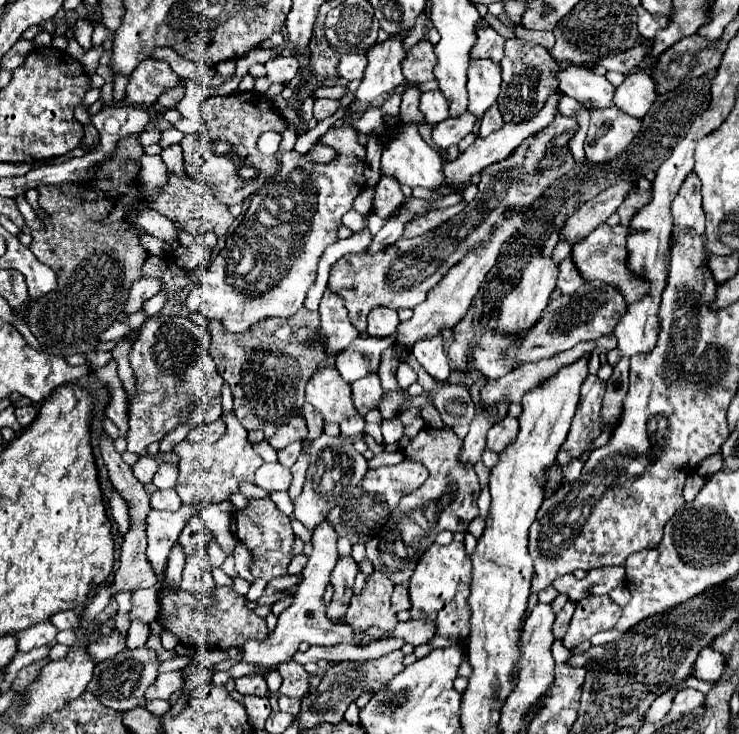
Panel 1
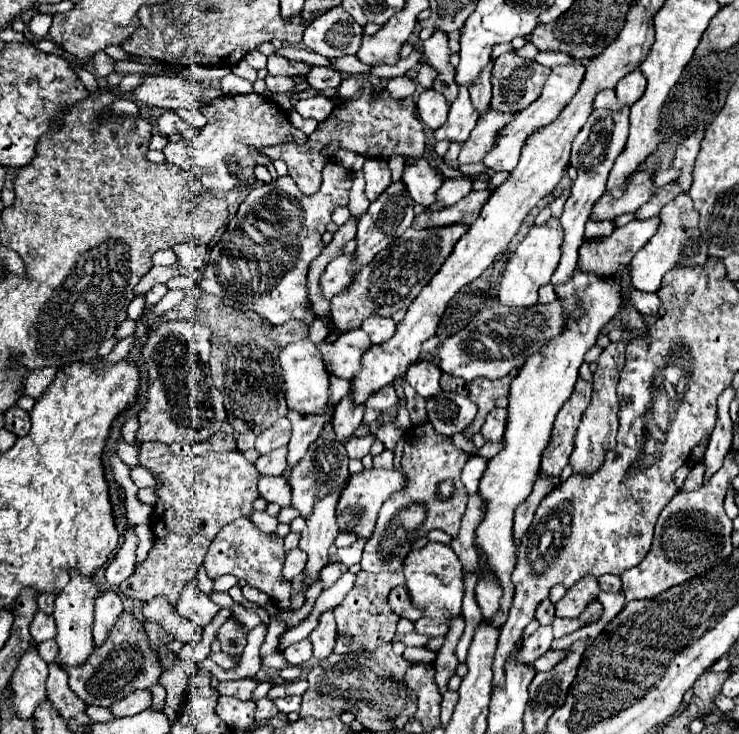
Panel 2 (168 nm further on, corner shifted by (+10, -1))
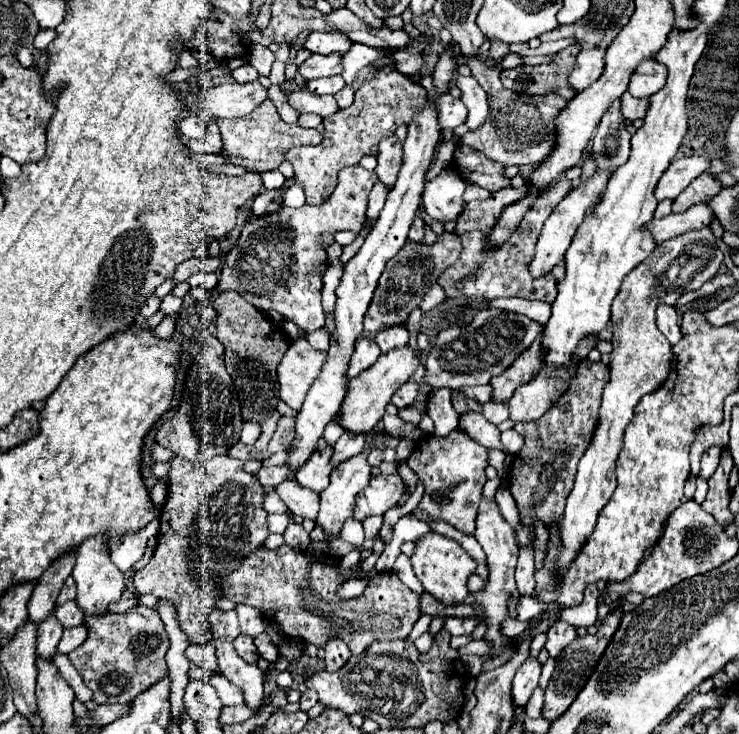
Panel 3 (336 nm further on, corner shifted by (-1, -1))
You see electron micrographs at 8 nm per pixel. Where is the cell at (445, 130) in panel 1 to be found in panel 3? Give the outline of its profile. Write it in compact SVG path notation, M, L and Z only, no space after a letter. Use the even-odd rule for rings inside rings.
M457 76L455 84L461 88L461 92L463 92L461 100L469 110L465 124L469 126L469 130L477 130L487 120L487 114L489 114L487 94L473 76Z

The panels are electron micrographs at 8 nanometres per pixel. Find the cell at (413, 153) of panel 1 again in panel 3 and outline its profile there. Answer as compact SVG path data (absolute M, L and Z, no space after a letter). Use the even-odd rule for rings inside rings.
M445 168L435 180L425 184L423 204L427 214L441 224L455 222L465 208L463 192L465 182L451 168Z

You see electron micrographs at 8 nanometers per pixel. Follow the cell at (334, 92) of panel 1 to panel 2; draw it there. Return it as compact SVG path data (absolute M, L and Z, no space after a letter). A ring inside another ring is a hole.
M266 76L266 86L270 92L294 92L296 82L284 76Z

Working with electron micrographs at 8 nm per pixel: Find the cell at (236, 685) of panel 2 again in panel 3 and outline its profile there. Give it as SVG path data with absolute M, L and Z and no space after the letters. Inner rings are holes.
M221 674L207 678L207 684L211 684L217 690L217 696L221 698L221 702L225 706L237 706L243 704L243 692L241 688L237 688L235 684L231 684L227 678L223 678Z

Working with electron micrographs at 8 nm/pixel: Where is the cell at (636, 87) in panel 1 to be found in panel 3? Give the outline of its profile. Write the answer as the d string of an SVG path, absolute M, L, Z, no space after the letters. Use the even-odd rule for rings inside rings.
M655 58L643 60L631 74L629 92L637 98L653 96L663 88L665 76L667 76L667 68L663 68L663 64L659 64Z

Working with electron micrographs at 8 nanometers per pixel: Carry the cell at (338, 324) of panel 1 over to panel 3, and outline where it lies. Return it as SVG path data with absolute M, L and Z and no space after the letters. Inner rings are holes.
M377 182L377 184L373 186L373 190L371 190L371 194L369 194L367 218L371 218L371 220L373 220L373 218L377 218L377 216L379 216L381 208L383 208L383 204L385 204L387 192L389 192L389 188L383 188L383 184L381 184L381 182Z

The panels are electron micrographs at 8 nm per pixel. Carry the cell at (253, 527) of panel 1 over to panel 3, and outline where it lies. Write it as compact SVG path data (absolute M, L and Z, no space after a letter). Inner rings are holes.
M265 546L257 548L253 554L241 560L239 568L231 572L223 580L223 596L229 598L231 602L237 604L247 604L257 608L269 622L279 624L281 632L285 638L301 638L317 648L323 648L329 638L339 638L343 640L353 654L361 654L369 644L375 640L399 640L407 638L409 632L413 630L413 624L419 620L419 594L411 592L395 572L379 572L367 580L367 588L363 590L361 596L351 598L351 600L339 600L335 596L337 588L345 582L347 578L341 574L339 562L337 560L325 560L319 558L315 564L309 564L309 556L303 550L293 550L289 546L281 546L279 550L267 550Z

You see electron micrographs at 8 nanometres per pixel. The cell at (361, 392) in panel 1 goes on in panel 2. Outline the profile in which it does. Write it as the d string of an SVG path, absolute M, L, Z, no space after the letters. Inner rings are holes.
M348 390L348 396L344 400L340 400L340 404L334 408L334 418L332 418L332 426L336 430L336 440L344 442L348 440L354 430L360 426L364 416L364 404L352 404L352 390Z

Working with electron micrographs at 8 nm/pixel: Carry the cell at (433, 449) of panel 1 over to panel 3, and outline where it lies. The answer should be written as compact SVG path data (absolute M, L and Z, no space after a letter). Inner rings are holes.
M455 430L447 438L427 436L427 440L419 442L407 458L407 466L425 484L425 494L419 508L431 512L433 520L445 520L463 534L473 534L481 488L487 482L485 468L489 466L489 450L463 434L463 430Z

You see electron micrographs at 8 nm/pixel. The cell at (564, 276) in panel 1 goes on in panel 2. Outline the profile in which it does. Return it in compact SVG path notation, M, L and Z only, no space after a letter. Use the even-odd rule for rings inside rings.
M622 108L620 112L600 112L594 110L588 118L588 122L584 124L584 128L578 132L574 144L572 144L572 156L570 156L570 164L578 170L578 176L574 180L572 192L564 204L564 214L560 218L560 224L564 228L564 242L560 246L562 256L558 262L558 268L552 276L552 284L564 284L572 278L574 270L576 270L576 262L578 262L578 248L584 242L584 224L588 220L588 214L594 206L594 202L604 194L606 190L606 180L608 180L608 172L612 170L612 164L616 162L616 158L620 156L620 152L624 150L624 144L628 140L628 130L630 130L630 120L628 120L630 110Z

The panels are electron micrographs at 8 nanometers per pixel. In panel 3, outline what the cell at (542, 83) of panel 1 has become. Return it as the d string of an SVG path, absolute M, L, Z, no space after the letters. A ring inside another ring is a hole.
M569 46L555 54L555 60L539 66L519 66L501 72L501 82L505 88L521 94L549 94L555 92L565 100L571 100L577 92L567 84L567 76L575 64L579 46Z

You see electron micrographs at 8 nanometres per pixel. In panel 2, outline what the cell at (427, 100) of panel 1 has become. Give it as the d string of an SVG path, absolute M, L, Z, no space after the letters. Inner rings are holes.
M424 90L424 92L420 94L418 102L416 102L416 108L418 108L420 120L422 120L428 128L432 128L432 130L440 128L440 126L446 122L448 110L450 110L446 98L440 96L436 90Z

